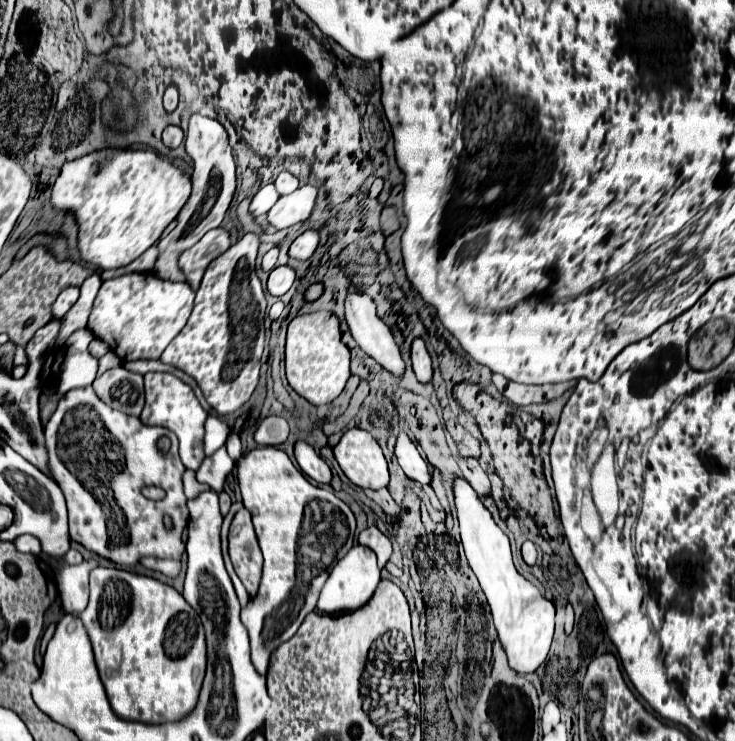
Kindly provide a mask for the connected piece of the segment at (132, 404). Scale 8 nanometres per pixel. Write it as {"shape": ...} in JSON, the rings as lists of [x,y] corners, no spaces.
{"shape":[[[117,366],[97,376],[93,382],[93,388],[97,396],[105,404],[113,406],[115,410],[121,410],[131,416],[139,416],[143,410],[143,404],[145,404],[143,376],[123,366]]]}

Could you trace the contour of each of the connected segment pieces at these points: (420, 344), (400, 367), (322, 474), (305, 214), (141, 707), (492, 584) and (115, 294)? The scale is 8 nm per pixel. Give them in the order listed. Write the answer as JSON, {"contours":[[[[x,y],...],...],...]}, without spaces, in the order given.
{"contours":[[[[421,338],[413,340],[411,346],[411,360],[413,360],[413,370],[419,382],[429,384],[433,380],[433,368],[431,368],[431,356],[425,348],[425,342]]],[[[351,292],[345,300],[345,320],[357,346],[389,374],[401,378],[405,372],[405,362],[391,330],[375,314],[375,302],[367,294]]],[[[299,440],[295,444],[295,460],[299,464],[299,468],[313,480],[317,482],[323,482],[323,484],[329,484],[331,482],[331,470],[329,466],[325,464],[325,460],[313,450],[311,444]]],[[[301,186],[293,194],[281,196],[267,212],[267,222],[275,228],[287,228],[309,218],[317,198],[315,186]]],[[[99,566],[91,570],[91,596],[89,606],[81,614],[81,620],[89,632],[107,698],[119,718],[145,724],[163,724],[189,714],[197,702],[197,694],[203,682],[205,640],[197,612],[175,588],[149,576]]],[[[455,476],[451,486],[453,486],[453,496],[455,496],[453,502],[457,510],[465,556],[491,606],[493,622],[499,632],[501,644],[507,652],[509,666],[519,674],[535,672],[549,654],[549,646],[553,638],[553,624],[555,624],[553,622],[555,606],[543,598],[537,586],[533,586],[529,580],[525,580],[515,570],[511,548],[509,548],[509,538],[497,528],[489,510],[481,502],[479,494],[473,490],[473,486],[461,476]]],[[[153,272],[123,274],[105,280],[93,302],[87,328],[103,340],[123,362],[157,360],[187,324],[195,292],[187,282],[161,280]]]]}

